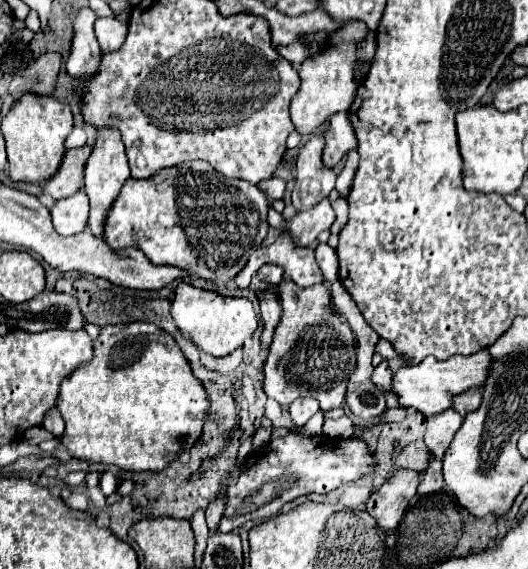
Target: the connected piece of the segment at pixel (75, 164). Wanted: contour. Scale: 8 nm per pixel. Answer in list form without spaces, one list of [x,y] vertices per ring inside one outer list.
[[[92,145],[68,149],[58,177],[54,177],[50,185],[44,185],[44,193],[52,195],[54,199],[66,199],[78,193],[84,185],[84,169],[90,153],[92,153]]]

